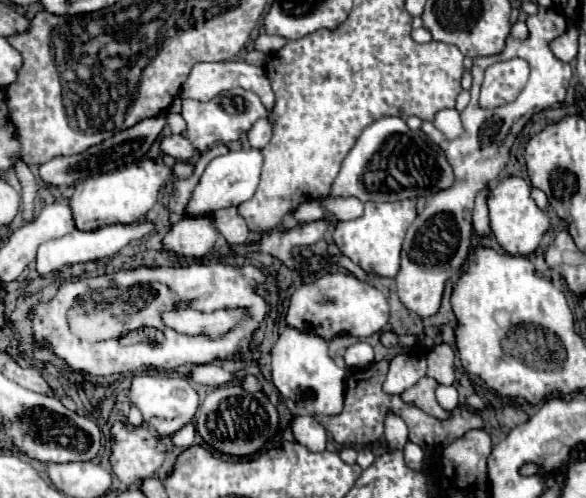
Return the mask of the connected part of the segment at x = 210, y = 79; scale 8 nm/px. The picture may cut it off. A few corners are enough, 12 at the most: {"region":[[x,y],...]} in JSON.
{"region":[[198,62],[180,98],[208,102],[236,86],[258,94],[268,110],[274,92],[264,68]]}

